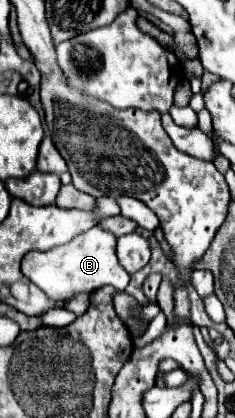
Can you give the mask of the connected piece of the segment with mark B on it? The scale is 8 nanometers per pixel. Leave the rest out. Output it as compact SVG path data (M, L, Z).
M100 226L76 236L68 244L56 246L46 252L28 252L22 258L22 274L48 294L56 304L64 304L78 294L92 294L96 288L112 284L116 290L124 290L130 276L122 270L116 258L116 236Z

